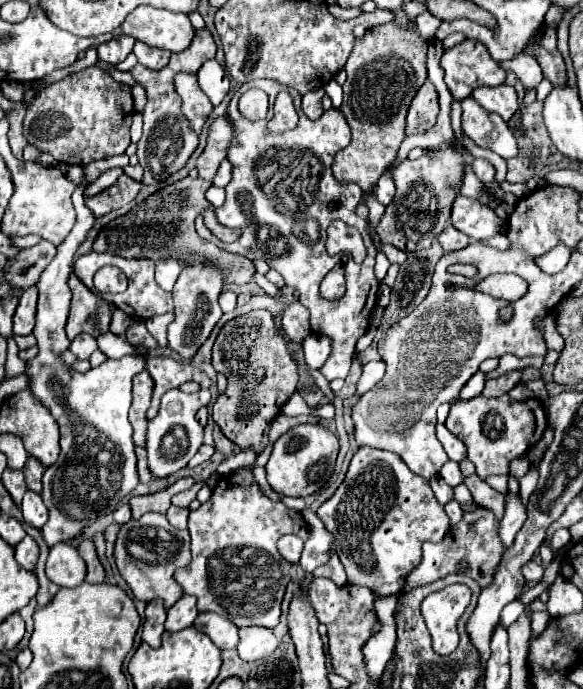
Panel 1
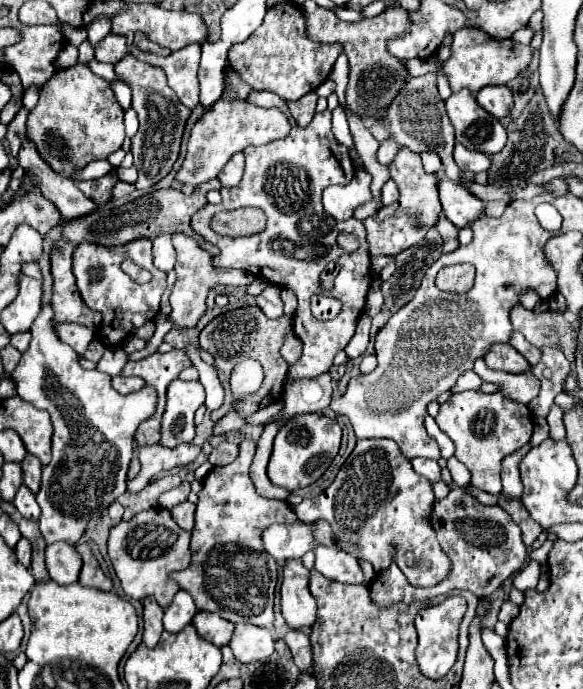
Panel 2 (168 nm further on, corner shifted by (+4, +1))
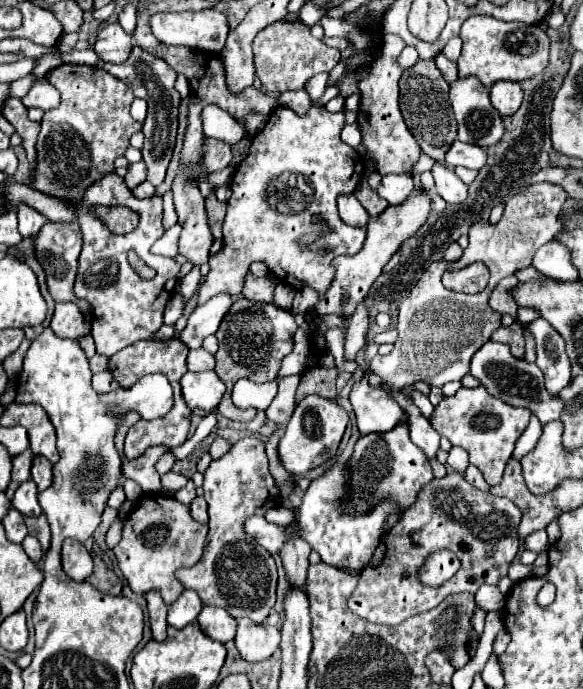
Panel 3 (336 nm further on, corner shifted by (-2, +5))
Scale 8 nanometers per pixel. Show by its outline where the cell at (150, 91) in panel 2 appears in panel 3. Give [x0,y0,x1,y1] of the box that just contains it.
[104,47,180,187]

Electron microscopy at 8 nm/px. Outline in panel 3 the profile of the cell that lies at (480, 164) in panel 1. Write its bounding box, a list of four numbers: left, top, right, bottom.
[446,141,486,169]

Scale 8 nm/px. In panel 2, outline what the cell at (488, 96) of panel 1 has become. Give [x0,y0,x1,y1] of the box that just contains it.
[476,85,512,119]

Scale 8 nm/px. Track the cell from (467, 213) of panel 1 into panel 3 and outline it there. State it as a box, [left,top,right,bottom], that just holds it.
[432,165,468,205]

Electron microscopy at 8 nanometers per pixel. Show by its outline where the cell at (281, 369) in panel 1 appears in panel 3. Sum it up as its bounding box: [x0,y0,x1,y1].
[216,299,296,421]

